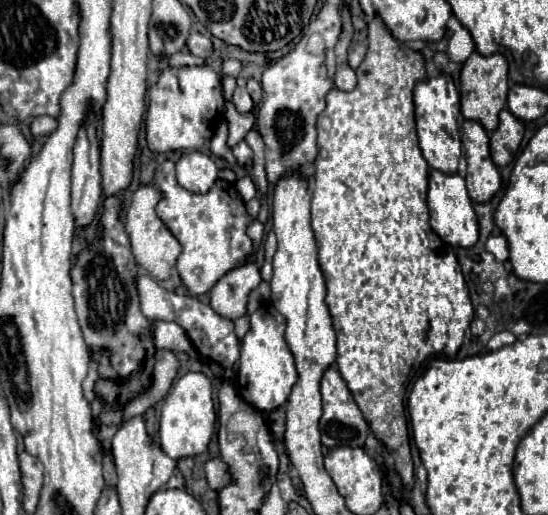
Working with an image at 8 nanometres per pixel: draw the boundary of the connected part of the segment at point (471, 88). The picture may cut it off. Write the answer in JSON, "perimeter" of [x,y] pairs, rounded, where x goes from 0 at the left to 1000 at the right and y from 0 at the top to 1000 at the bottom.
{"perimeter":[[[863,101],[841,132],[841,217],[856,233],[870,233],[885,252],[900,256],[911,241],[911,217],[925,198],[929,179],[929,128],[918,105],[881,109]]]}

